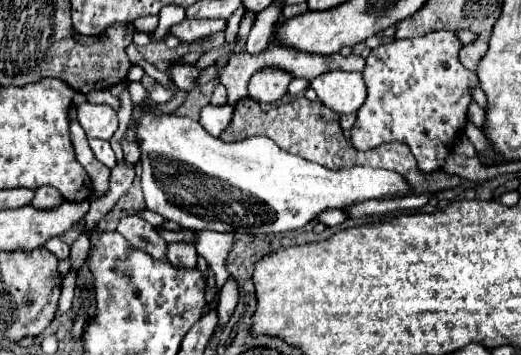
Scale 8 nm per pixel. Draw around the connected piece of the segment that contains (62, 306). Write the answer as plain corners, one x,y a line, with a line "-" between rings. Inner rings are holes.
73,271
67,273
65,281
63,281
63,291
61,291
61,299
59,299
59,305
57,305
57,313
55,317
61,317
63,313
67,313
71,309
71,303
73,303
73,295
75,295
75,285
77,283
77,275

